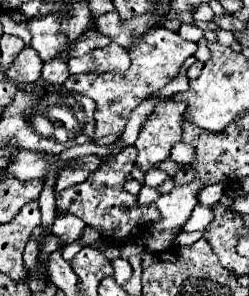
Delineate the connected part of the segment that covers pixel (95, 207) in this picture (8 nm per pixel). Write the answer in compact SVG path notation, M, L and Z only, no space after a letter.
M127 147L119 153L119 157L115 157L115 161L111 161L111 165L107 165L107 169L97 169L84 182L57 193L56 215L65 212L75 213L86 225L99 227L105 239L111 239L111 243L117 247L121 247L127 241L137 241L143 235L141 231L145 229L145 225L149 221L159 219L159 213L153 203L137 209L137 197L129 195L125 189L121 201L121 187L133 169L133 163L135 163L135 147Z

